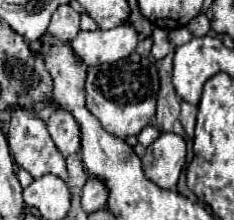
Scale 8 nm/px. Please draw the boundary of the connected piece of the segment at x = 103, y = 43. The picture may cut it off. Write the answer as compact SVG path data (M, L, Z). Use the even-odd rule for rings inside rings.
M122 24L110 30L96 30L96 32L80 32L72 42L74 54L86 66L94 64L114 64L130 52L134 52L138 44L138 34L130 24Z

